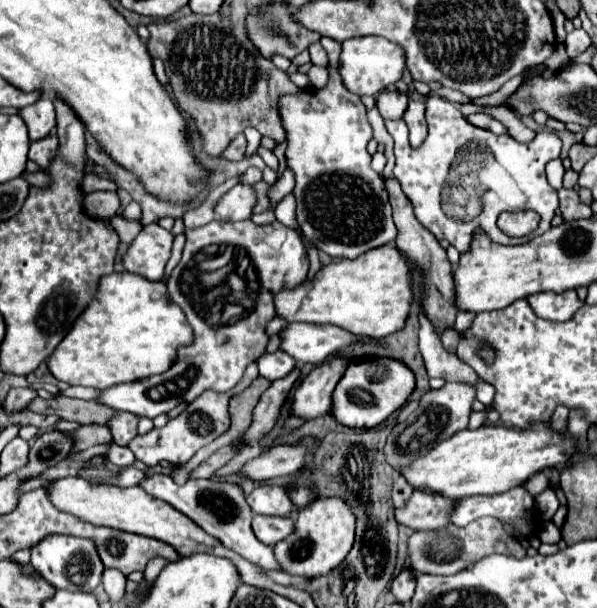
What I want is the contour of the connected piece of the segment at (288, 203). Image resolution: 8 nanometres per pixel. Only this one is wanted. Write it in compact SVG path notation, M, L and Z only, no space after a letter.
M290 193L290 195L286 195L280 203L278 203L278 207L276 207L276 219L280 221L280 223L284 223L284 225L290 225L290 227L294 227L294 229L298 229L298 223L296 223L296 217L294 217L294 209L296 209L296 201L294 201L294 195Z

